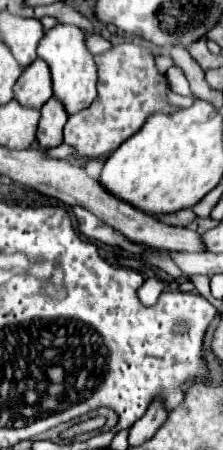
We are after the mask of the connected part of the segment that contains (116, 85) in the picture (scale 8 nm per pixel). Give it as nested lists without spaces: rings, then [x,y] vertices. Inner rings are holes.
[[[132,42],[118,44],[118,46],[112,46],[112,50],[98,54],[96,66],[98,66],[98,96],[96,96],[96,100],[92,102],[92,106],[72,114],[66,122],[66,128],[64,128],[66,144],[74,146],[78,150],[78,156],[88,156],[88,158],[104,156],[104,154],[110,154],[112,150],[116,150],[126,138],[130,138],[134,132],[138,132],[142,128],[144,120],[150,114],[154,114],[158,110],[162,110],[162,112],[176,110],[164,100],[164,94],[168,90],[166,78],[156,70],[154,54],[150,48],[140,46],[140,44],[132,44]]]

